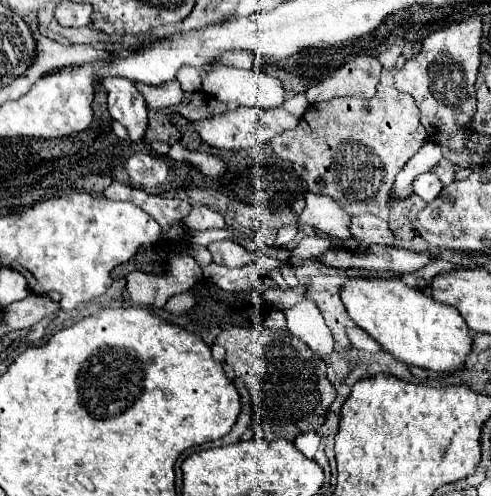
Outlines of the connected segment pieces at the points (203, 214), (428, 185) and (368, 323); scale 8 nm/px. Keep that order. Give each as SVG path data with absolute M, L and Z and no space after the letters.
M193 206L189 218L183 220L183 226L189 230L205 230L205 228L225 228L225 220L219 212L209 210L205 206Z
M433 172L421 174L421 176L413 182L415 194L419 194L425 202L433 202L435 196L439 196L441 188L443 188L443 184L441 184L441 180L439 180Z
M351 278L343 286L341 300L351 320L397 360L441 374L465 368L473 348L473 334L453 306L439 304L421 290L405 286L397 278Z

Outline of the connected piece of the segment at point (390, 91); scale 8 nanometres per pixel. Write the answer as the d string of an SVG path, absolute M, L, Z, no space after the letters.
M383 70L377 94L373 98L333 98L329 102L311 104L299 126L275 136L271 140L271 146L277 158L289 160L293 164L297 176L305 180L309 192L333 198L351 216L365 212L379 216L389 204L389 194L397 172L425 144L423 138L427 140L427 130L423 130L419 122L419 108L415 100L409 94L399 92L395 88L393 74L389 70Z

